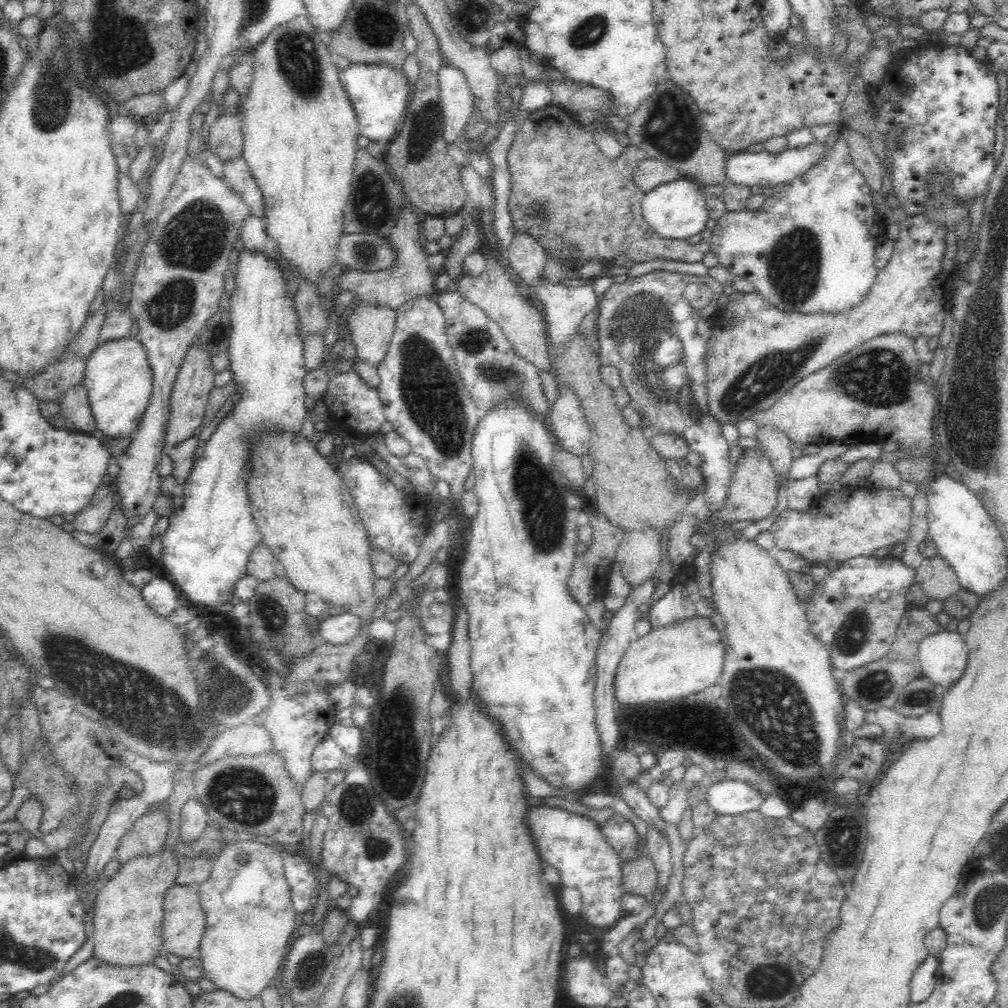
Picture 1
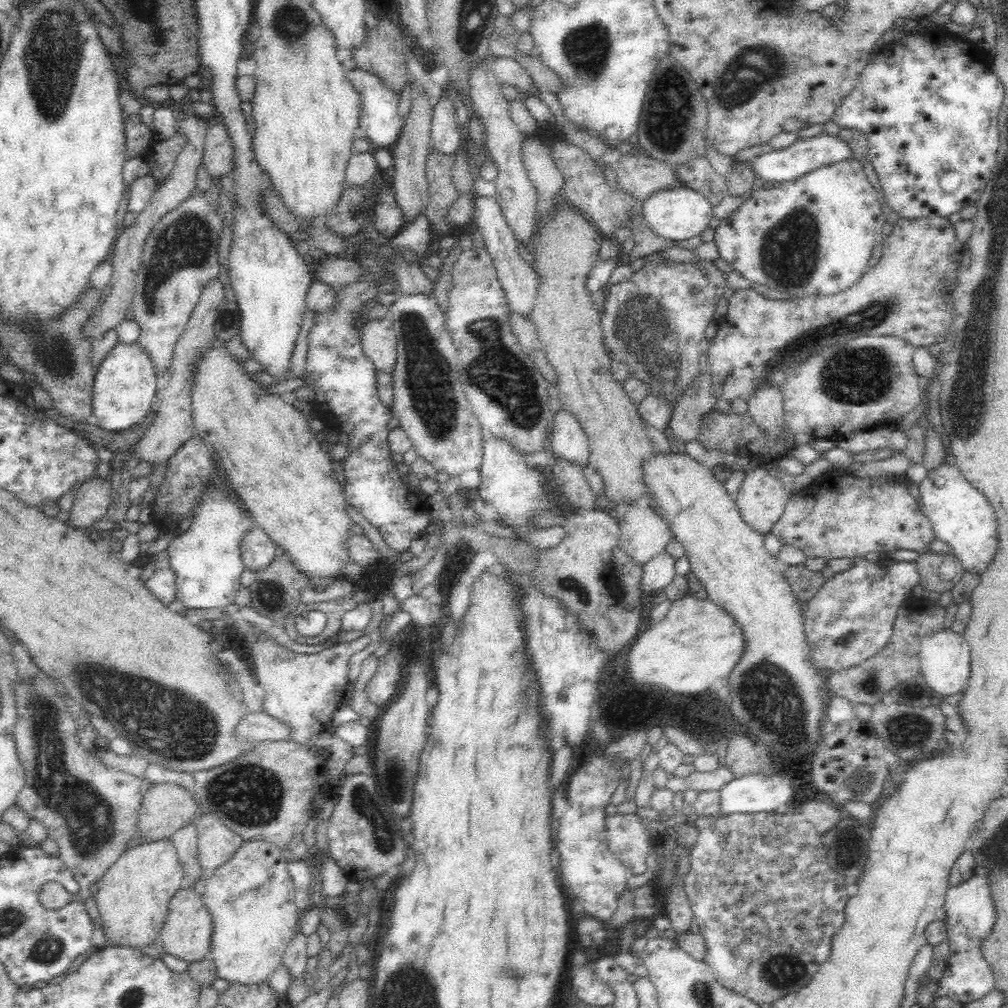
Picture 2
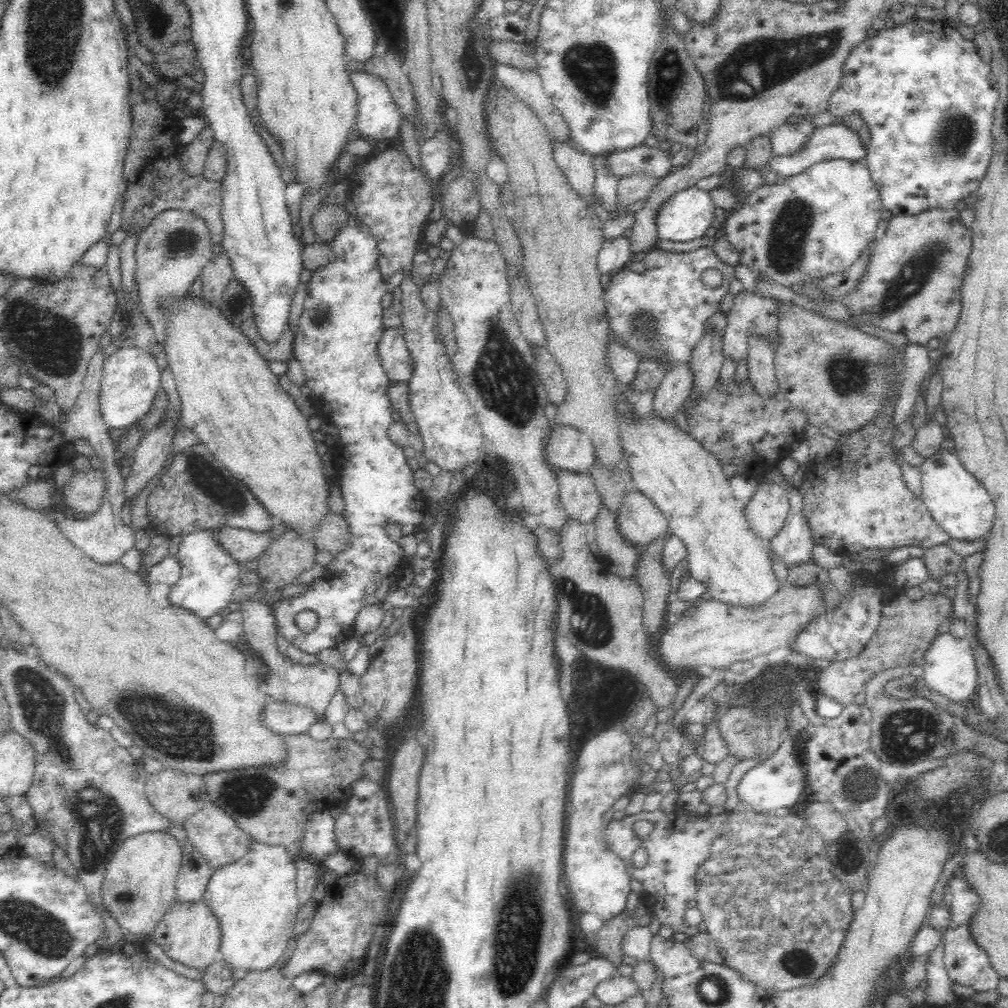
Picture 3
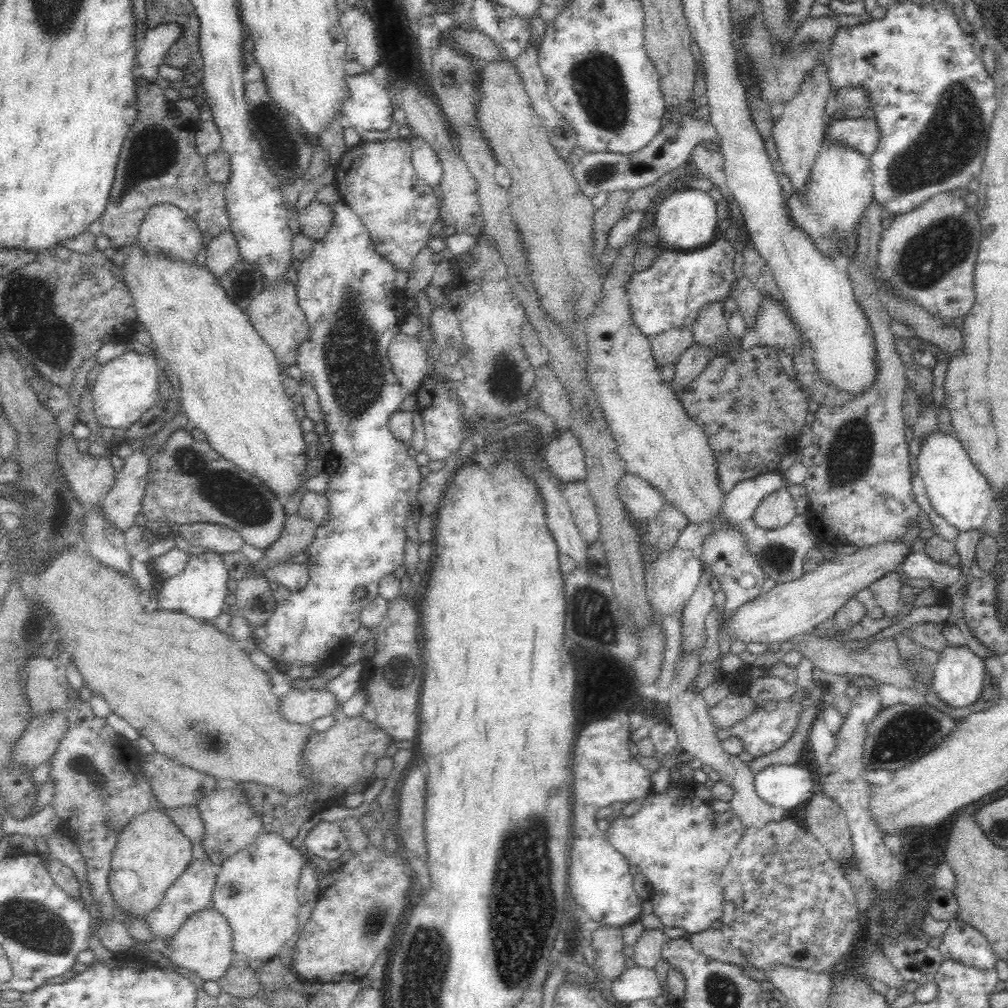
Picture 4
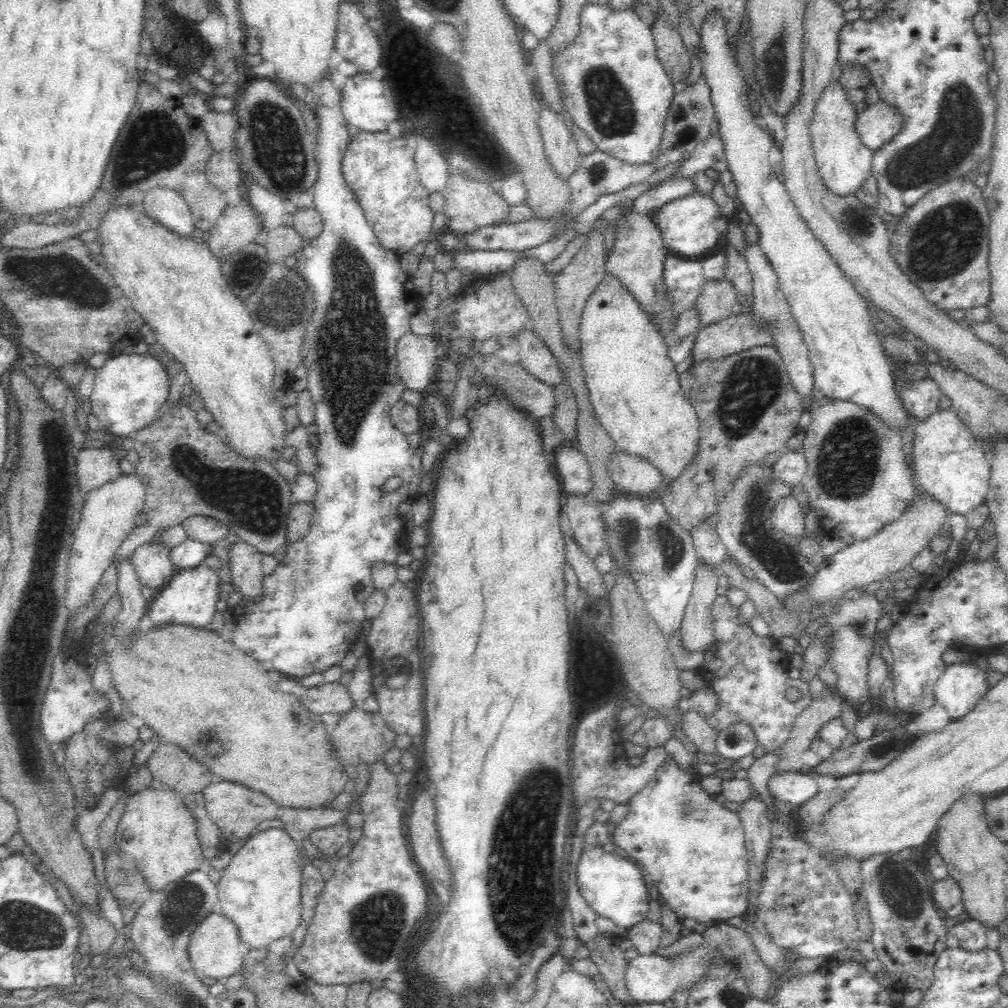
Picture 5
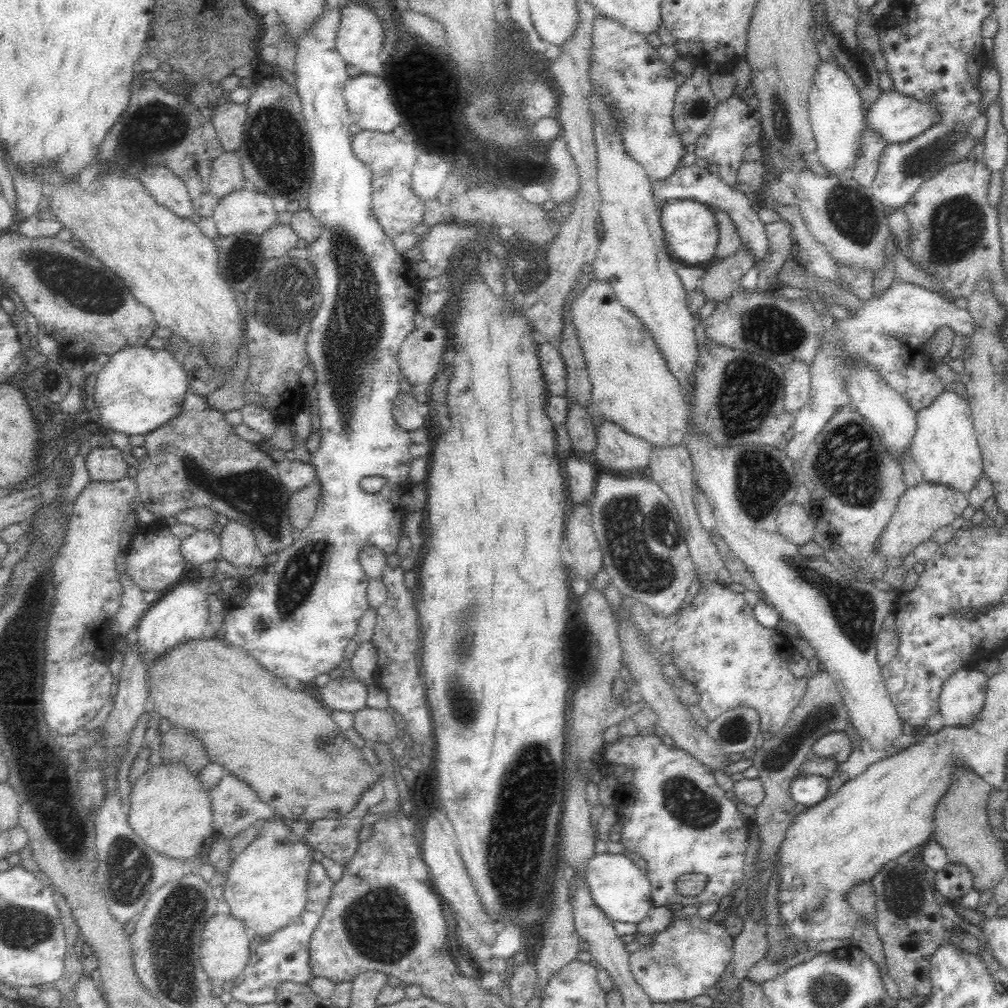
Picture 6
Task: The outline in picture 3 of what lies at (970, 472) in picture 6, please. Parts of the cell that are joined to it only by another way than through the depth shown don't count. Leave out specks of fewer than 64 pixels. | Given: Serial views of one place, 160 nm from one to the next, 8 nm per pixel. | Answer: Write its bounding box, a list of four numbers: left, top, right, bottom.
[921,450,995,541]

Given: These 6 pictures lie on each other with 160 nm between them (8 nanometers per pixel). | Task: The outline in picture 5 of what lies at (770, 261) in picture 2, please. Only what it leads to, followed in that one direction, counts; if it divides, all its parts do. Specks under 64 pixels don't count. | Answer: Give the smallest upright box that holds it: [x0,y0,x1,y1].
[810,82,873,197]

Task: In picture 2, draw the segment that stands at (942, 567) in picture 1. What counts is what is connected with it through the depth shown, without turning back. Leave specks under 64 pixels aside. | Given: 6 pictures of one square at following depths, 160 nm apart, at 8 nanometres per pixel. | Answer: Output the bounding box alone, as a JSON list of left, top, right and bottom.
[915,553,964,593]

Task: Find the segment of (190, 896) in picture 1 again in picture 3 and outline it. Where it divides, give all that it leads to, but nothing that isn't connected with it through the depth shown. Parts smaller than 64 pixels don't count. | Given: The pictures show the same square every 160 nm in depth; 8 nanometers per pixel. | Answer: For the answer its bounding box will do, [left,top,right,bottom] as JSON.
[152,901,220,970]

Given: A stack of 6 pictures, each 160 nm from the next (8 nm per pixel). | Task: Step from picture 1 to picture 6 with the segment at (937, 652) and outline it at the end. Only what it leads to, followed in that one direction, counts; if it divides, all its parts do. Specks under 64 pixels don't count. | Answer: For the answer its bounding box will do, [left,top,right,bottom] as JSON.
[939,668,988,726]

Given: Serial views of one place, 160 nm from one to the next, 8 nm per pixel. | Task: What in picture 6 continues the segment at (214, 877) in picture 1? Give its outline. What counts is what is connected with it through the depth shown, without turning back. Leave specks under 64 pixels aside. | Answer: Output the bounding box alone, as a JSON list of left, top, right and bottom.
[223,817,312,939]

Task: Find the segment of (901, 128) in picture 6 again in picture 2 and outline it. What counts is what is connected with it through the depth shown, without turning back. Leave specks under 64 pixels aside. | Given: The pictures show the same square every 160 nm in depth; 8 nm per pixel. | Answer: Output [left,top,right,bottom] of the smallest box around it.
[747,133,851,185]

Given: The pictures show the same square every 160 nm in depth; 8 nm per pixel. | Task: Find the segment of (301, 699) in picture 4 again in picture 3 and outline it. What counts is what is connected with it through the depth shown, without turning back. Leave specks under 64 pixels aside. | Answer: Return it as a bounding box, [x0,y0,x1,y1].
[260,702,321,734]

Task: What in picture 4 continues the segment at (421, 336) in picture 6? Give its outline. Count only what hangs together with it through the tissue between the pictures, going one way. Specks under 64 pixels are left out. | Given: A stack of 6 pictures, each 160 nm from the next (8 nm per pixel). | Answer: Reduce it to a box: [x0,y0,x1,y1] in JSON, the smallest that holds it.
[386,332,427,394]

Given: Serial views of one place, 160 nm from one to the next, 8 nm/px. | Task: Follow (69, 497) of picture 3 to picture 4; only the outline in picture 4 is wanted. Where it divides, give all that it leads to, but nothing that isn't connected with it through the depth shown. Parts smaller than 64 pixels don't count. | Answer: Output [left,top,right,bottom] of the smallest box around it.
[56,434,117,507]

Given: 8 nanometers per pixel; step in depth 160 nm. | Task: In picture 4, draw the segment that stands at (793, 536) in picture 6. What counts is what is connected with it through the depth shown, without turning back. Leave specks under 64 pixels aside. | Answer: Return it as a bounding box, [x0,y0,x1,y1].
[752,488,797,530]

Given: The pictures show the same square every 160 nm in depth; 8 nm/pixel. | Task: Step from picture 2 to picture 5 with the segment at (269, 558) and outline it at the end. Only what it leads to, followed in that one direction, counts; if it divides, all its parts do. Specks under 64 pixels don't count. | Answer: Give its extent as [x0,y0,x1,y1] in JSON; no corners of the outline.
[182,516,230,545]

